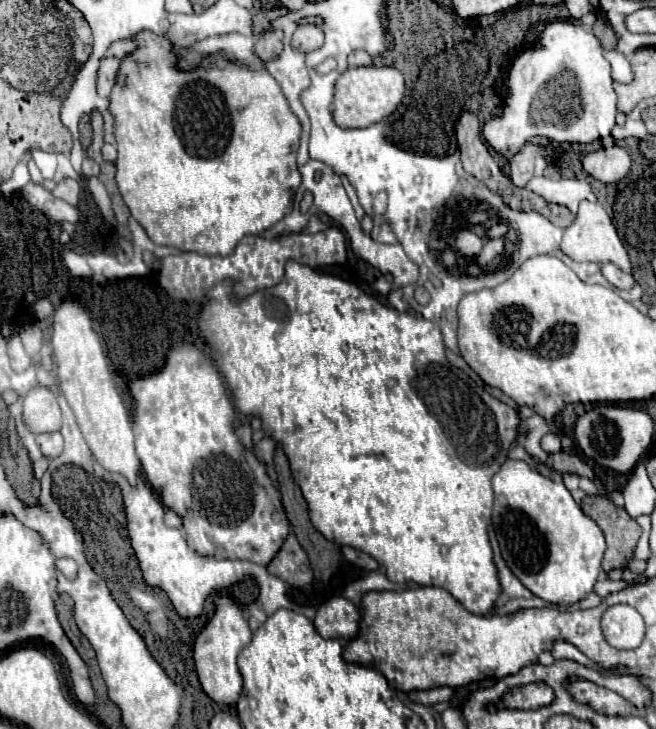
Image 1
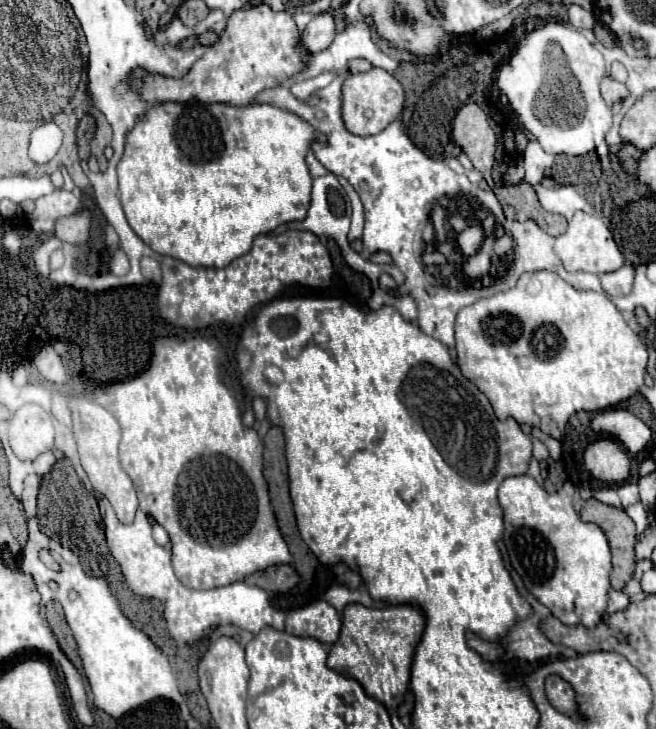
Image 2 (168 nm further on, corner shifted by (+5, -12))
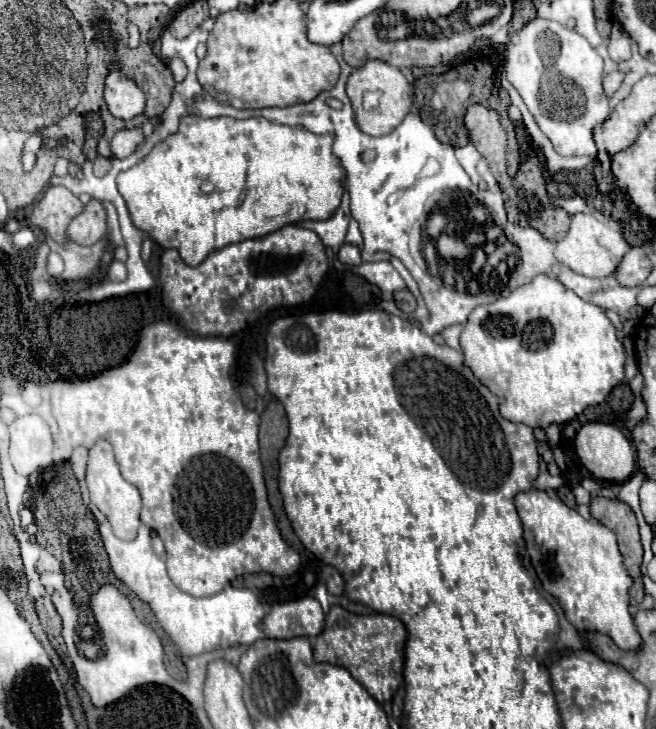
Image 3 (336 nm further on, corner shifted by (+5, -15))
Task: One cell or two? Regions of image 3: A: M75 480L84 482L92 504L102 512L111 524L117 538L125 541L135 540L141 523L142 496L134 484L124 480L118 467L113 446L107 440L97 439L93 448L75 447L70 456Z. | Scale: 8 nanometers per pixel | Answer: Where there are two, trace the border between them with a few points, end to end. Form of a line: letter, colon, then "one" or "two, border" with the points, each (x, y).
A: two, border (89, 449), (86, 465), (84, 481)

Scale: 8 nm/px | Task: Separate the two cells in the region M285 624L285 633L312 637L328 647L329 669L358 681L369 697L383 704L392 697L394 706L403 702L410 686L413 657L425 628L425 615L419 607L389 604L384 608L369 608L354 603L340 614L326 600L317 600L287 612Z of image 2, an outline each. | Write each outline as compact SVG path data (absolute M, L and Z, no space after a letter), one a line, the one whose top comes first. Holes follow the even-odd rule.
M317 600L287 612L285 633L297 637L312 637L325 647L338 641L342 628L342 614L326 600Z
M354 603L345 607L341 618L339 639L328 647L329 669L358 681L369 697L383 704L390 697L394 706L401 704L410 686L413 657L424 633L422 609L409 604L369 608Z

